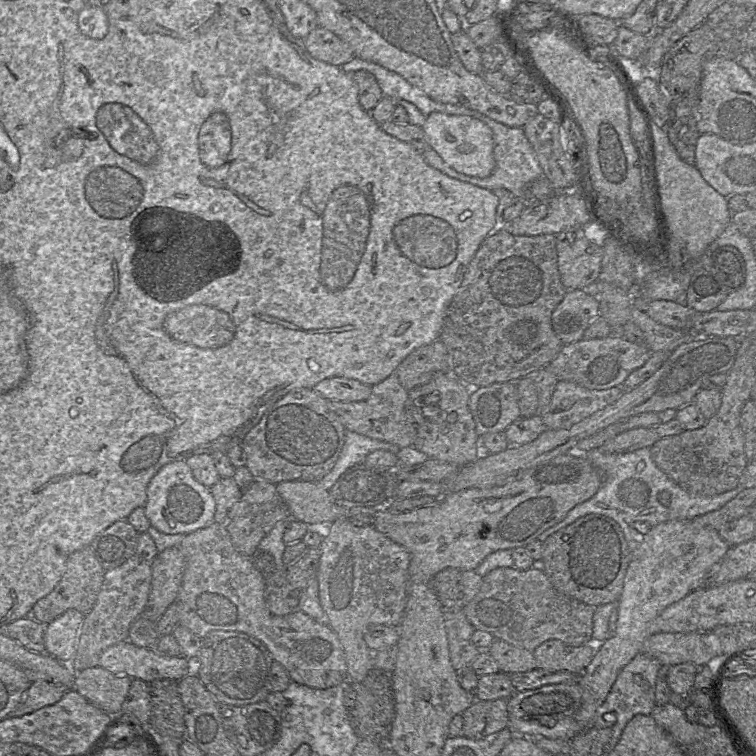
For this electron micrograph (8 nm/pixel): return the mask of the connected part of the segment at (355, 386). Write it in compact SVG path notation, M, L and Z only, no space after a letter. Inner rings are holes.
M329 377L317 383L314 391L327 400L353 402L369 398L372 386L345 377Z

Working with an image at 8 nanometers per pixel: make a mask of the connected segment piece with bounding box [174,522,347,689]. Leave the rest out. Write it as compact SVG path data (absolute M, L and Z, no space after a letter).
M216 522L185 535L178 547L183 553L186 567L182 584L174 601L178 606L178 622L197 636L203 638L216 630L238 631L261 641L273 659L283 665L291 681L315 689L328 689L347 681L347 664L342 644L334 630L318 622L306 613L296 610L285 616L273 615L265 602L266 582L252 558L239 553L231 542L225 526Z

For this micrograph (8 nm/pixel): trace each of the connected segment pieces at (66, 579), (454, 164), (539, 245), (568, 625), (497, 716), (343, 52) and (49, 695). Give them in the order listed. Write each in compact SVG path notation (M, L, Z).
M90 547L73 552L66 561L65 572L61 580L48 595L34 604L29 616L41 624L47 625L69 609L78 610L86 615L96 603L105 572Z
M432 112L421 128L430 148L457 172L477 178L488 177L493 172L496 165L493 133L484 122L466 115Z
M499 225L499 227L481 243L467 267L461 286L445 312L439 339L446 346L450 355L451 373L467 386L484 387L493 383L517 382L519 379L533 376L537 370L547 367L564 345L553 330L551 317L553 311L564 299L567 292L568 290L561 282L558 270L556 236L554 234L540 234L534 236L514 235L506 226Z
M499 567L482 577L476 596L464 605L463 615L477 630L490 633L495 639L533 651L543 642L555 639L571 646L593 641L595 607L559 592L543 570Z
M508 699L476 700L463 713L462 736L479 740L509 727Z
M322 27L312 30L304 39L304 45L313 58L338 67L355 57L345 41Z
M38 680L31 683L23 701L7 717L21 717L43 707L57 703L67 691L64 686Z

